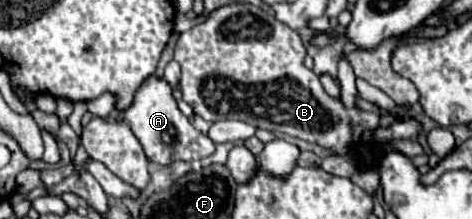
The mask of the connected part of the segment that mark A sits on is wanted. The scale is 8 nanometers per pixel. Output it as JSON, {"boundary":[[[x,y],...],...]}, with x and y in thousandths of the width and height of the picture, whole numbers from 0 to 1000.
{"boundary":[[[316,347],[299,384],[294,420],[286,429],[282,484],[269,493],[269,502],[248,502],[244,443],[231,420],[214,434],[206,457],[184,466],[184,484],[189,484],[189,511],[197,530],[261,539],[278,575],[278,594],[290,621],[290,639],[299,648],[299,667],[303,667],[307,712],[316,721],[316,740],[328,740],[328,749],[341,749],[341,758],[362,758],[367,740],[375,740],[388,712],[388,694],[409,648],[417,648],[417,630],[430,621],[422,594],[413,594],[405,575],[400,539],[383,521],[383,502],[375,493],[375,466],[367,457],[362,411],[367,402],[350,365],[337,365],[328,347]]]}

